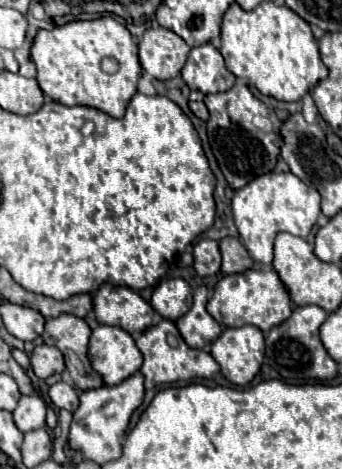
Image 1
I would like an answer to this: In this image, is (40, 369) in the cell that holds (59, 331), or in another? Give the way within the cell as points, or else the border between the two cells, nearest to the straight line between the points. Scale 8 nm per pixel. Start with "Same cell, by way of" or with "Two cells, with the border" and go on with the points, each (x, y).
Two cells, with the border (44, 343), (48, 344), (48, 346), (56, 347), (62, 352), (67, 368), (66, 374)

